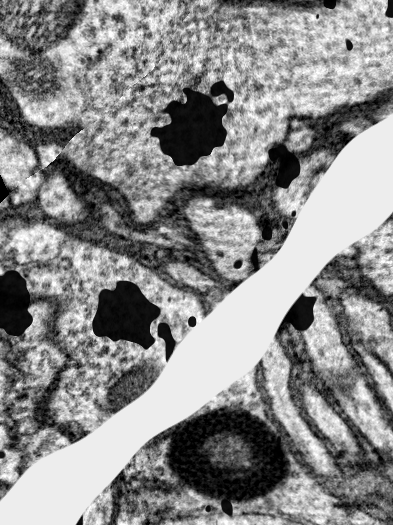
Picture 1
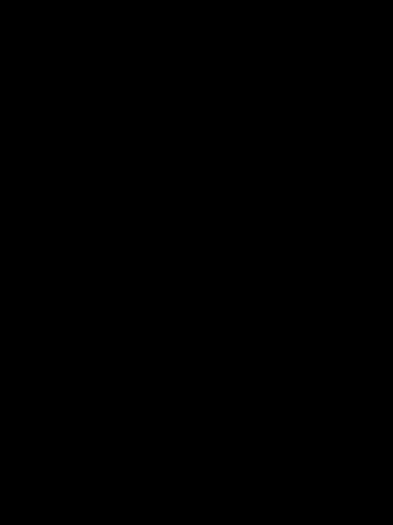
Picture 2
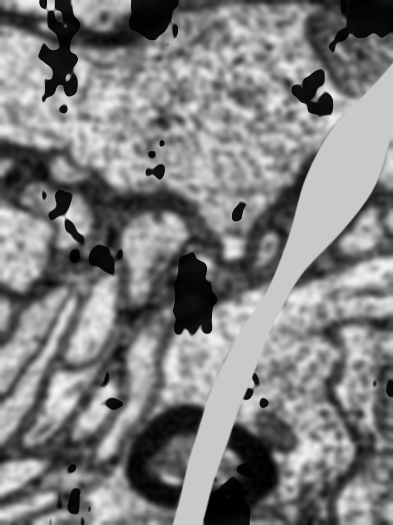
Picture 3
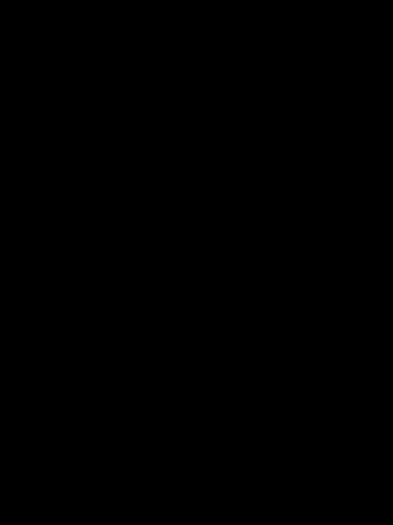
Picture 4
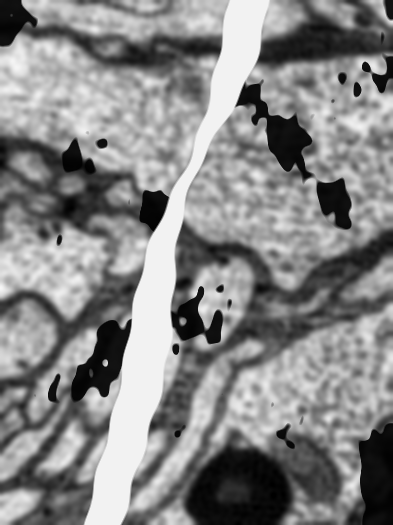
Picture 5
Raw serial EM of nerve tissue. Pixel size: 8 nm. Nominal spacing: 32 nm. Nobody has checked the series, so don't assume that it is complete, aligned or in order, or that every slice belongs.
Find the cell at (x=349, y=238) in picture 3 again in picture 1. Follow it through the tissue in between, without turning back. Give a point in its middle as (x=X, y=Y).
(x=55, y=199)

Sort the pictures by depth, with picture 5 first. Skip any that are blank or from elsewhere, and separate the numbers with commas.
5, 1, 3

